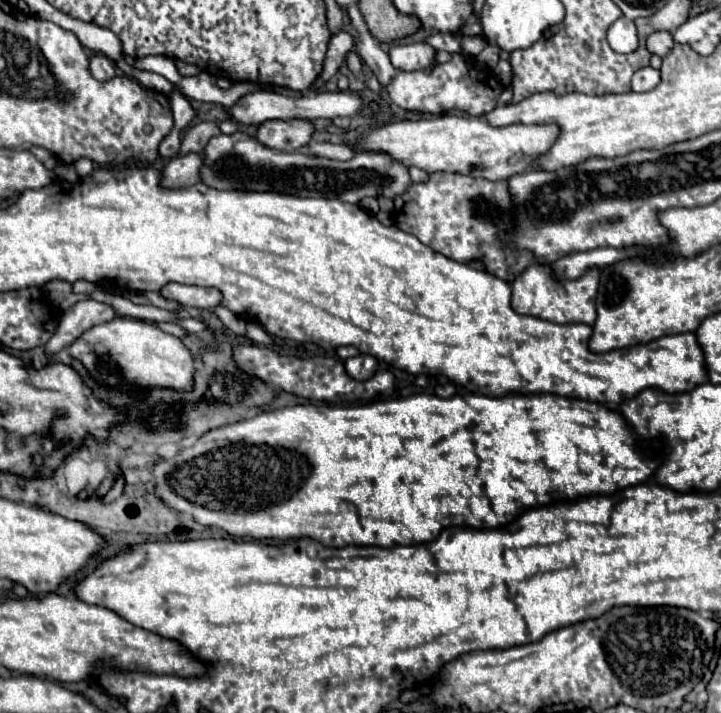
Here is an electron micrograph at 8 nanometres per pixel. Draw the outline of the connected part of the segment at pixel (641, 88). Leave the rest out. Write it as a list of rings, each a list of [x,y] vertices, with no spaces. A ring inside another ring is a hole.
[[[645,66],[633,74],[633,92],[649,92],[661,82],[659,70]]]

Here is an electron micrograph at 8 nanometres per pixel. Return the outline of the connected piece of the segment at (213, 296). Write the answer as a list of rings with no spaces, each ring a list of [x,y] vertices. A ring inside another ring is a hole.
[[[165,284],[159,294],[167,300],[179,302],[183,308],[215,308],[221,302],[221,292],[215,288],[201,286],[185,286],[185,284]]]

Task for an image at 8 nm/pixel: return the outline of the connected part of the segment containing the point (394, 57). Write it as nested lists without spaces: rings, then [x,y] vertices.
[[[427,42],[407,44],[407,46],[393,46],[389,50],[391,64],[397,70],[427,70],[433,66],[437,50]]]

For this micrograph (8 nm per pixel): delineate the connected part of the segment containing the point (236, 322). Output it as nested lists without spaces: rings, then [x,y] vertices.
[[[219,305],[214,309],[215,315],[222,321],[225,327],[232,331],[236,336],[245,337],[246,322],[239,318],[226,307]]]

